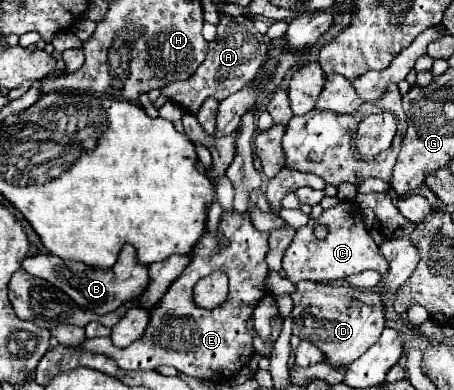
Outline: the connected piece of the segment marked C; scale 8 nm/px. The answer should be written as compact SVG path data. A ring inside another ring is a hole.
M338 202L334 208L324 210L318 220L310 220L306 226L296 230L296 236L284 254L282 268L288 274L288 280L294 284L302 280L334 282L364 270L376 270L380 274L386 274L388 262L380 254L370 230L364 226L358 208L352 202ZM316 226L324 226L328 230L326 238L316 238Z

